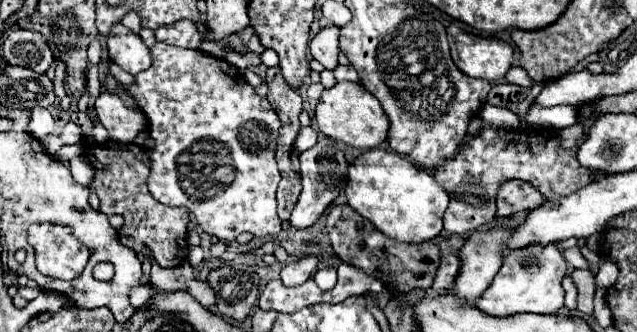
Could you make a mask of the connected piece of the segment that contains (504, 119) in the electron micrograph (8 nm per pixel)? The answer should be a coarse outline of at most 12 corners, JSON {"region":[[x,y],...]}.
{"region":[[492,104],[482,108],[480,118],[488,126],[518,128],[520,118],[510,108]]}

